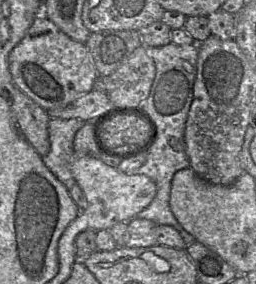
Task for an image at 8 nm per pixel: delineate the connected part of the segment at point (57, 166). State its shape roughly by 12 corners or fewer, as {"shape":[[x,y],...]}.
{"shape":[[51,118],[45,165],[63,184],[72,177],[73,141],[84,122]]}

